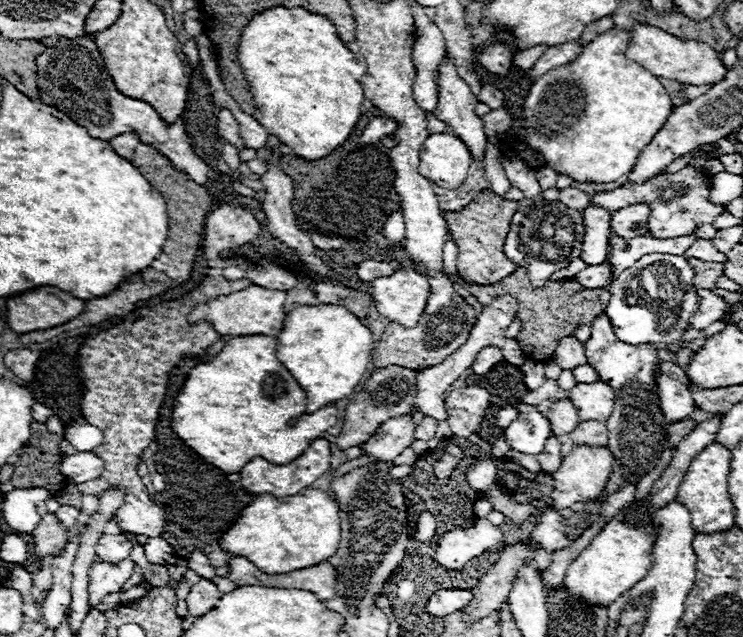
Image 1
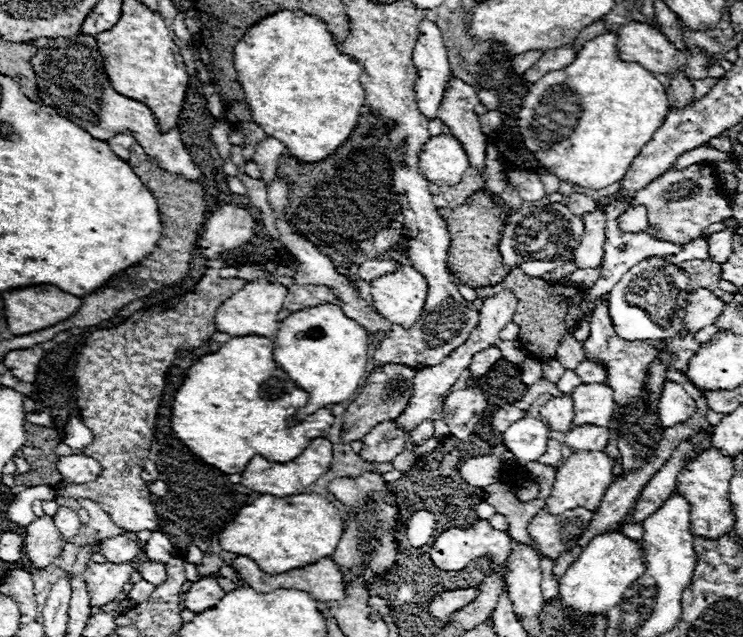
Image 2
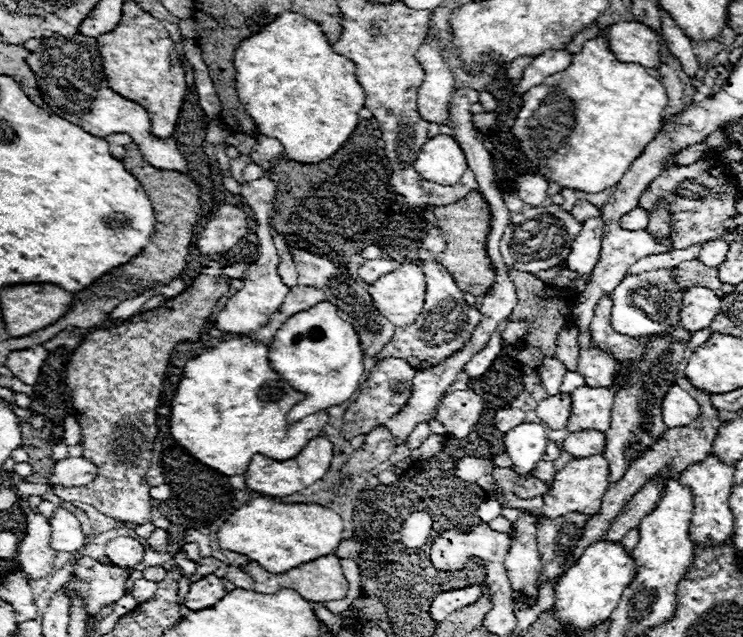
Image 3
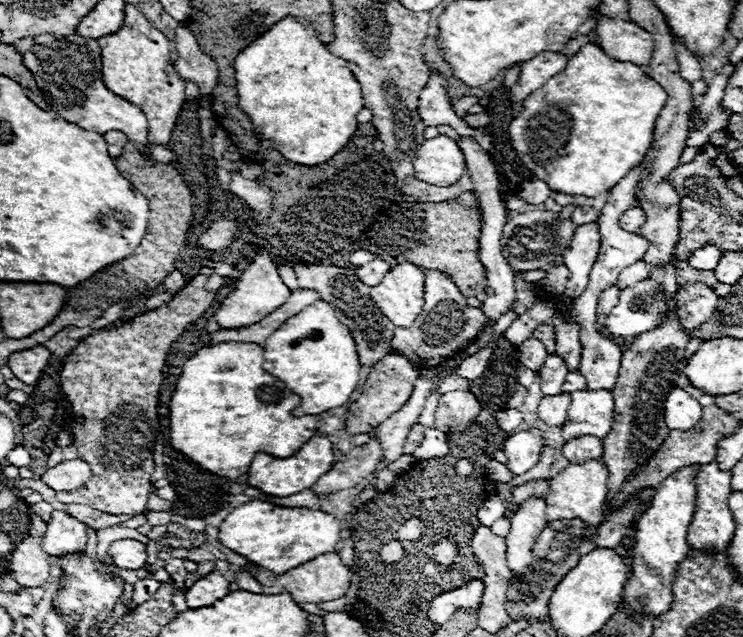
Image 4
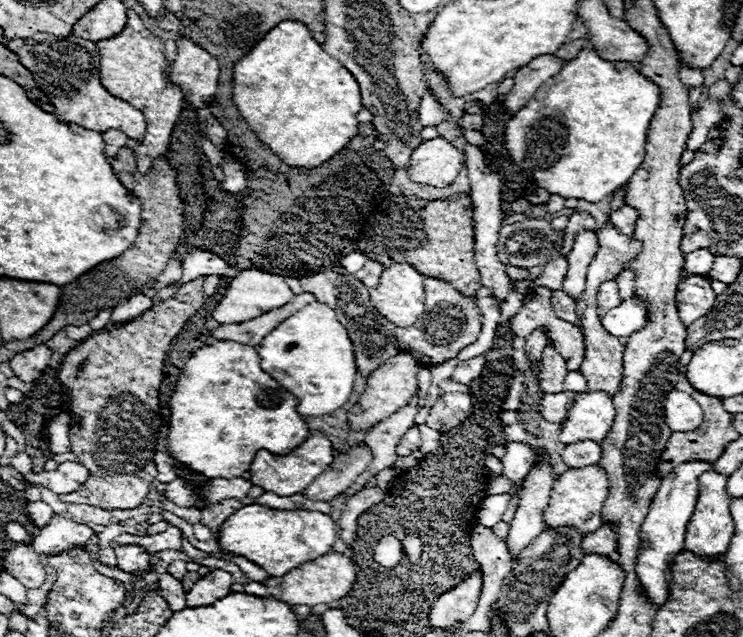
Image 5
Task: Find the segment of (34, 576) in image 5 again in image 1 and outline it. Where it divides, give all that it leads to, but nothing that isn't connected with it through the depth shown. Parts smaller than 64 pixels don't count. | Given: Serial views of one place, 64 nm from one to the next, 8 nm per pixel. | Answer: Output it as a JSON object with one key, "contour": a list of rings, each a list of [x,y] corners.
{"contour":[[[44,514],[30,536],[32,536],[30,550],[34,552],[36,558],[42,560],[42,558],[58,554],[64,548],[68,530],[58,522],[56,514]]]}

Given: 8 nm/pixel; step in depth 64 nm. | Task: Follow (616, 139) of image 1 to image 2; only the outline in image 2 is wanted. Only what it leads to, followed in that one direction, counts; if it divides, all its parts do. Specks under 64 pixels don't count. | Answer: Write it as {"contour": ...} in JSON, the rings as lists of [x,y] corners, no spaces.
{"contour":[[[612,32],[588,40],[570,66],[546,74],[542,80],[538,80],[538,84],[528,88],[518,112],[518,132],[524,140],[524,146],[546,168],[546,172],[554,174],[562,182],[590,190],[600,190],[620,182],[632,160],[652,140],[654,132],[662,126],[670,112],[666,88],[640,64],[622,62],[616,52],[616,42],[618,38]]]}

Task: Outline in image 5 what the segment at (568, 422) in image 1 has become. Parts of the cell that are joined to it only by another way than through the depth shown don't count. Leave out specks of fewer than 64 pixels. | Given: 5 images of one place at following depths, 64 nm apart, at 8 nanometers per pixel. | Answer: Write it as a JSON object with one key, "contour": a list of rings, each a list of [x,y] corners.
{"contour":[[[558,392],[558,394],[544,394],[540,400],[540,414],[544,420],[552,424],[562,424],[568,416],[568,410],[574,404],[574,392]]]}

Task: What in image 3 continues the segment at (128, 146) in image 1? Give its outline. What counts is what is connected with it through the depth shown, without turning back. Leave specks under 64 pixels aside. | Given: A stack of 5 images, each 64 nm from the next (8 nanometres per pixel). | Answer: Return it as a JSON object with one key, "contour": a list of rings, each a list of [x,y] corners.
{"contour":[[[110,134],[110,136],[106,138],[106,142],[108,142],[108,146],[110,146],[110,154],[112,154],[114,158],[122,160],[124,154],[126,154],[126,146],[132,144],[132,138],[126,136],[126,134]]]}

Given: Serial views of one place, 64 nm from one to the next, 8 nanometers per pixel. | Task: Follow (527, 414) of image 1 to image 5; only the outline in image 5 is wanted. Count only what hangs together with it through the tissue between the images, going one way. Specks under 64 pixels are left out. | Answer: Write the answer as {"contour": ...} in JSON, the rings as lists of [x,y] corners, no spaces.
{"contour":[[[512,442],[506,446],[506,456],[502,458],[502,476],[512,482],[524,480],[534,462],[534,450],[528,444]]]}

